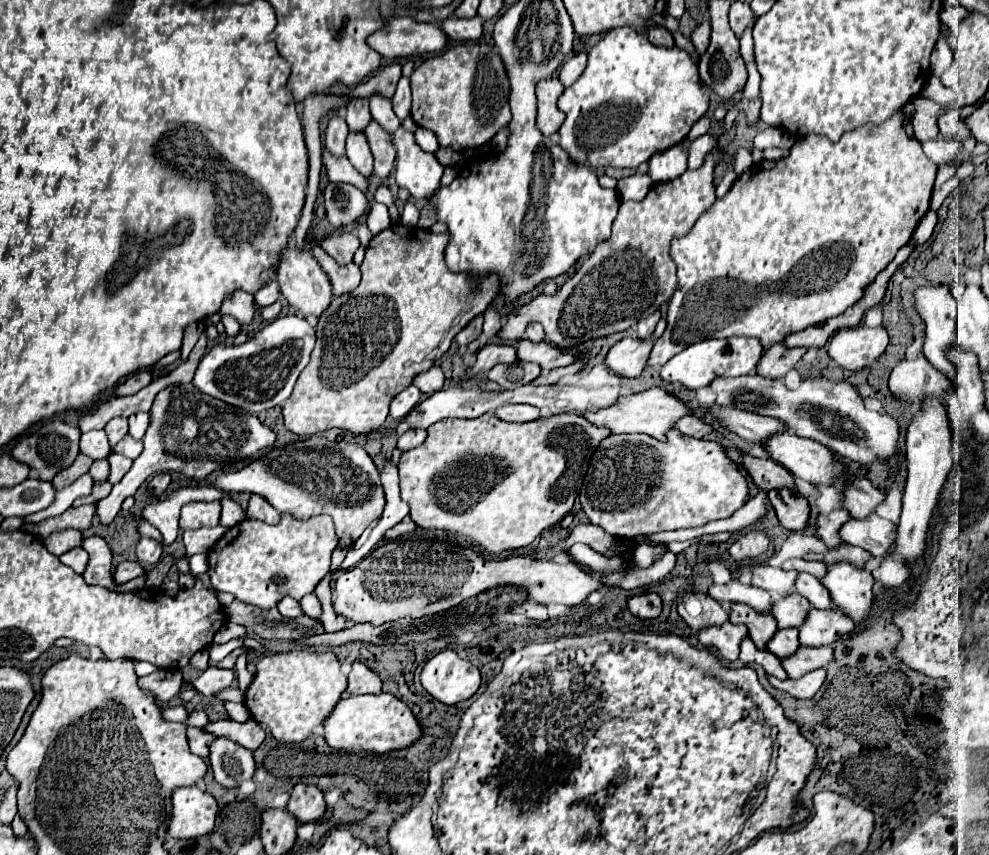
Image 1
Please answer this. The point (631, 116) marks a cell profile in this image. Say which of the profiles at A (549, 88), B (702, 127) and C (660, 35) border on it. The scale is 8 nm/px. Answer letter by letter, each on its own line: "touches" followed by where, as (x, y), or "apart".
A: touches (561, 109)
B: touches (693, 124)
C: touches (658, 45)

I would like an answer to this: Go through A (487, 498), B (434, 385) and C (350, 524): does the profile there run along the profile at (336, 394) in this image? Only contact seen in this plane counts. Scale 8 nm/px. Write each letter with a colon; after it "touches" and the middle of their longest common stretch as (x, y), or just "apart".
A: apart
B: touches (420, 373)
C: touches (314, 435)

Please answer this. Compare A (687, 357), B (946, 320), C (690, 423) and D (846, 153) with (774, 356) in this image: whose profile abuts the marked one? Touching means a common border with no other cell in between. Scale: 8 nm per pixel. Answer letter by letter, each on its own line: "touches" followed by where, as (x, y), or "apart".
A: touches (759, 360)
B: apart
C: apart
D: touches (774, 344)

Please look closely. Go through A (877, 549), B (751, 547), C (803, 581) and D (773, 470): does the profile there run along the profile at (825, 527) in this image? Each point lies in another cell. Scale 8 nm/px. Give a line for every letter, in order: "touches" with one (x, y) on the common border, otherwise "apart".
A: touches (840, 529)
B: apart
C: apart
D: apart

